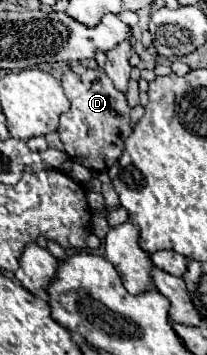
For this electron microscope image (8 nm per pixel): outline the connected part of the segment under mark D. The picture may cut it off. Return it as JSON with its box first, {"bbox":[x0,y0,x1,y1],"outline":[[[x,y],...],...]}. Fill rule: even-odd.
{"bbox":[58,69,132,173],"outline":[[[88,69],[84,75],[66,71],[62,75],[62,87],[72,103],[70,111],[60,117],[58,127],[64,151],[70,155],[72,161],[92,169],[94,173],[108,171],[120,159],[124,141],[132,133],[130,107],[126,103],[126,97],[118,93],[118,89],[114,89],[112,81],[102,69]]]}

